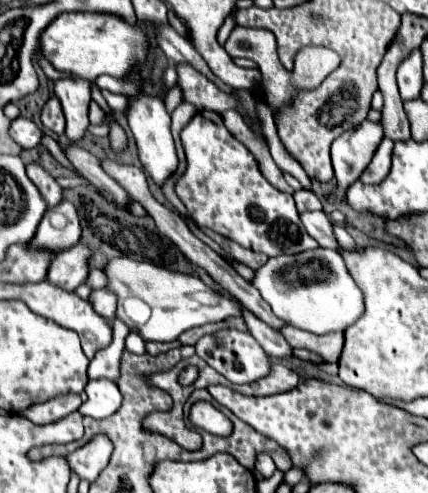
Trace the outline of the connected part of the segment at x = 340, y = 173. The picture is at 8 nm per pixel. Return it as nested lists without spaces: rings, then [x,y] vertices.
[[[365,119],[355,129],[345,131],[333,141],[333,171],[335,189],[327,195],[329,203],[341,203],[347,187],[359,179],[363,169],[369,165],[375,149],[383,139],[383,123]]]

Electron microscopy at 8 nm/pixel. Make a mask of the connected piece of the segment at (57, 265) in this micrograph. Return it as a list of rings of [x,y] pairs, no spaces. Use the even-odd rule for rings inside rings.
[[[77,243],[71,249],[59,251],[51,261],[47,281],[65,291],[75,291],[81,283],[87,281],[91,255],[93,249],[85,243]]]

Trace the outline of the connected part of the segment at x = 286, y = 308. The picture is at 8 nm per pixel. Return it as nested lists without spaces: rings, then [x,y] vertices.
[[[317,247],[297,255],[273,257],[255,271],[253,285],[279,319],[315,335],[345,331],[361,317],[361,311],[365,309],[361,289],[347,273],[343,257],[333,249]]]

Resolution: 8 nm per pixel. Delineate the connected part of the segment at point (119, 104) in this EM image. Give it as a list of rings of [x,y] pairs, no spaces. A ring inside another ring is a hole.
[[[101,91],[101,93],[107,99],[107,103],[109,103],[109,107],[111,107],[113,113],[123,113],[127,109],[129,99],[125,95],[117,95],[117,93],[111,93],[111,91]]]

